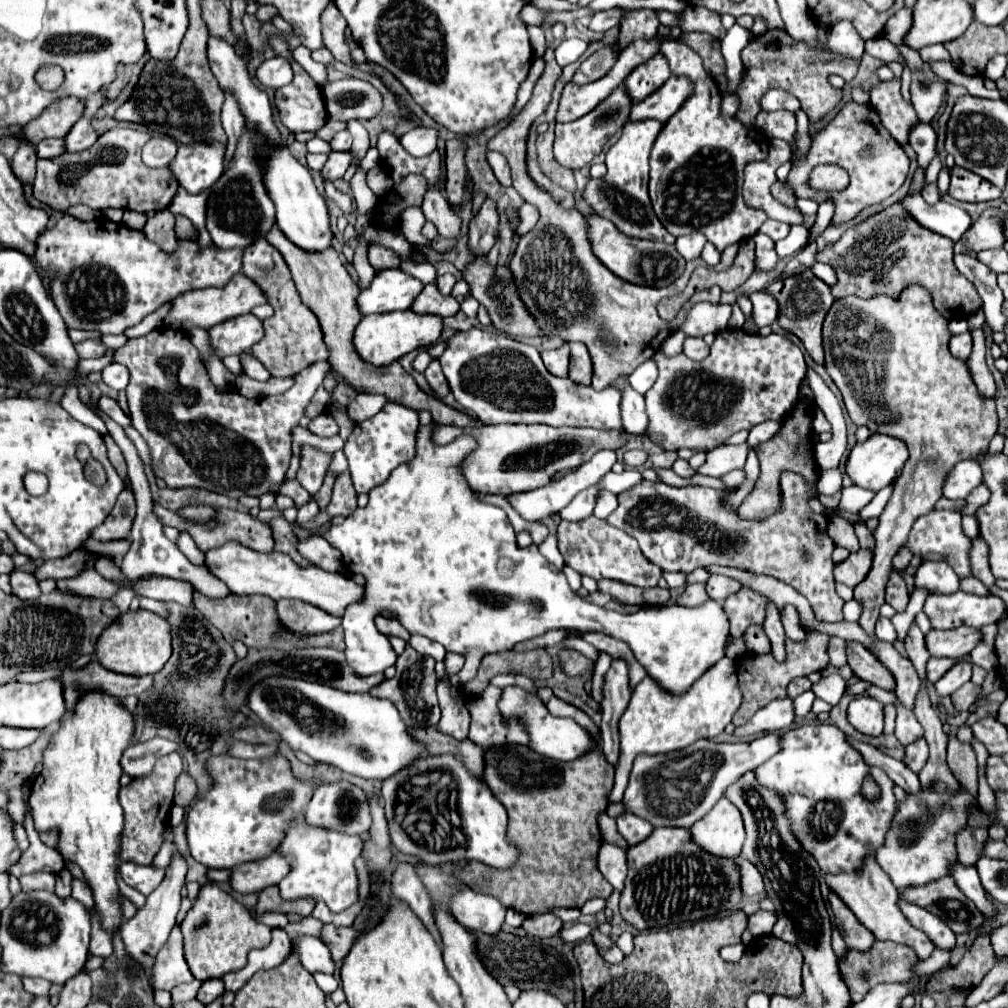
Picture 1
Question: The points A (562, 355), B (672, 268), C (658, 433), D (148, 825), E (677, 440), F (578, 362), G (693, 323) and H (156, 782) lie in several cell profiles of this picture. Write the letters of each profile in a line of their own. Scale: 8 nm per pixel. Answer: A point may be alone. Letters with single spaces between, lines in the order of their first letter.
A
B
C E
D H
F
G

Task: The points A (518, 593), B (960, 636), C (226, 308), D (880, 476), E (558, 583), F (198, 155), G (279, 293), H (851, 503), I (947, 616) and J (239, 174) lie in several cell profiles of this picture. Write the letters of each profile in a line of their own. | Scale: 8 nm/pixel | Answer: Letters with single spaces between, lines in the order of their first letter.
A E
B
C
D
F
G
H
I
J

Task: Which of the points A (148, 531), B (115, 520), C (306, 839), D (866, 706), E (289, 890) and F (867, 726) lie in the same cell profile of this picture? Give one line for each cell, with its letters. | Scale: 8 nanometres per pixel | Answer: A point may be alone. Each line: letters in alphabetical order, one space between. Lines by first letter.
A
B
C E
D F

